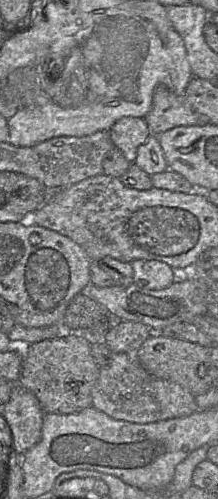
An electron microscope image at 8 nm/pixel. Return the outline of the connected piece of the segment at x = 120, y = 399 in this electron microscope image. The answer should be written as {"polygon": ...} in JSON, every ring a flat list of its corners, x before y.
{"polygon":[[112,353,111,362,99,370,92,406,113,419,139,424,186,417,198,411,194,395,177,383,150,375,135,353]]}

